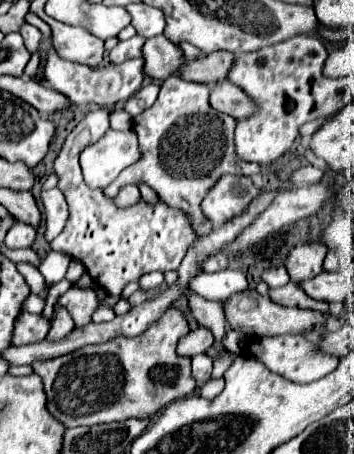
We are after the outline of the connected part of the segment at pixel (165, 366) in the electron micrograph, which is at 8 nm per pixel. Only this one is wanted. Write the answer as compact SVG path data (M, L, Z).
M169 308L165 316L141 336L117 338L105 344L85 346L69 356L33 362L33 372L39 374L45 384L47 410L65 428L157 414L169 402L185 398L197 388L191 376L191 360L175 354L177 340L185 332L189 332L185 316L177 308Z

